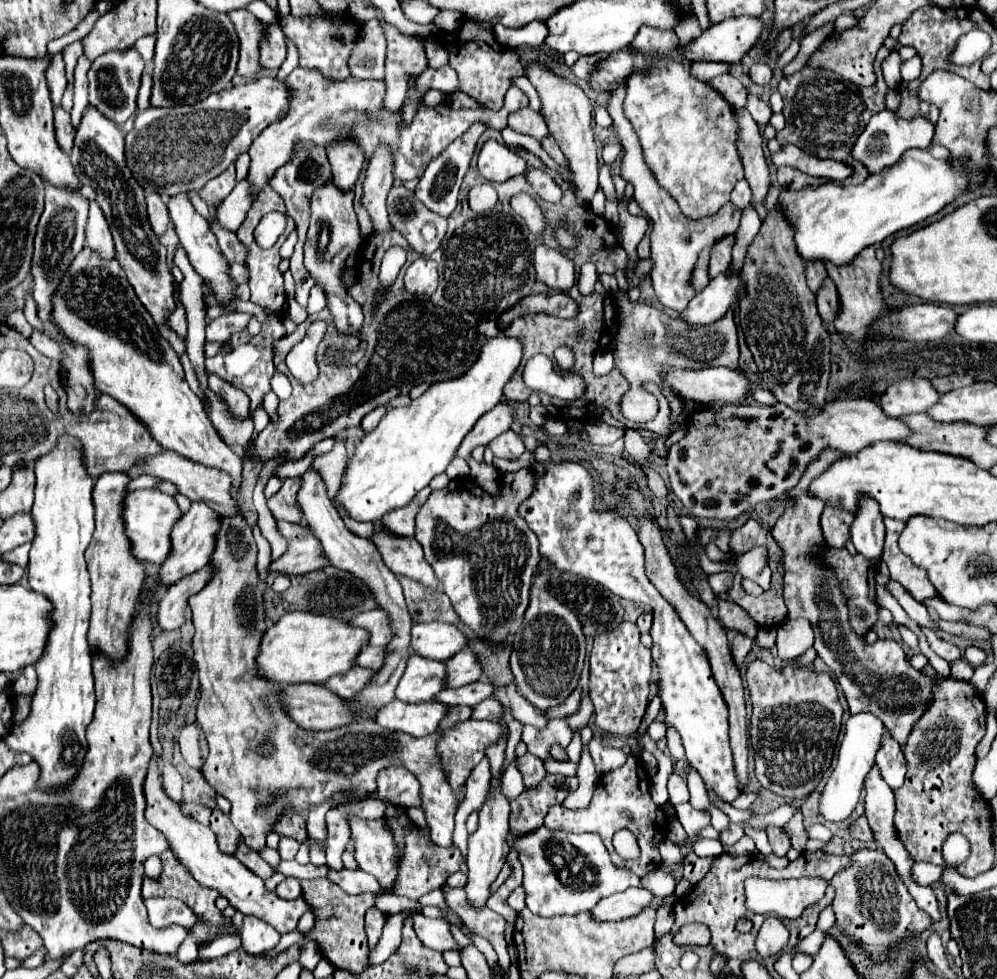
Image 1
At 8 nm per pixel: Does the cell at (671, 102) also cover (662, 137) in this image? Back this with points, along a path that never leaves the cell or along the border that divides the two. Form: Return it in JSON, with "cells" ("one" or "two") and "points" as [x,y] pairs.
{"cells":"one","points":[[671,121]]}

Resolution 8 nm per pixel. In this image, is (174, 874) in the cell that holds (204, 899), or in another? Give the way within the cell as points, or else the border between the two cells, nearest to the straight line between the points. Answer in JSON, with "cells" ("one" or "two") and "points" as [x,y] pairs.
{"cells":"one","points":[[202,896],[178,886]]}

